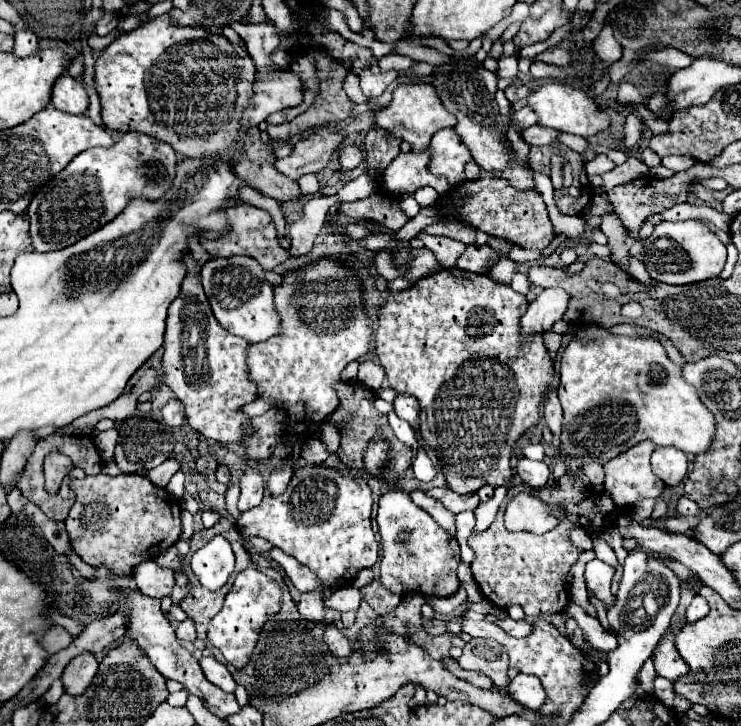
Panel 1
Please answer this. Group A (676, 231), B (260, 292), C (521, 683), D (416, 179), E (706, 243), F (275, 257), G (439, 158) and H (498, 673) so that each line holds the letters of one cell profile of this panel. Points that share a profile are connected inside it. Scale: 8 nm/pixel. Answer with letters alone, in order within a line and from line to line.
A E
B
C
D
F
G
H

